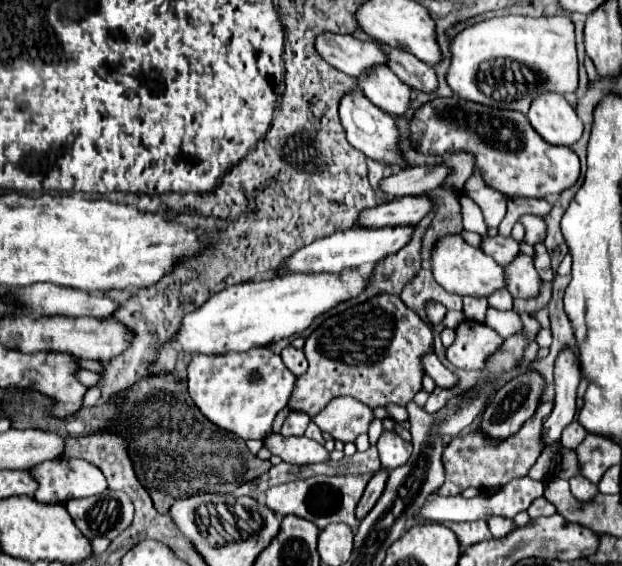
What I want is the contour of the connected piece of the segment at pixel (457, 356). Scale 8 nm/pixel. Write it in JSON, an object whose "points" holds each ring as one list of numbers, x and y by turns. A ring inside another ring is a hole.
{"points":[[463,320,455,330,455,342,447,348,447,360,461,370,481,370,489,352,495,352,503,338,487,324]]}

